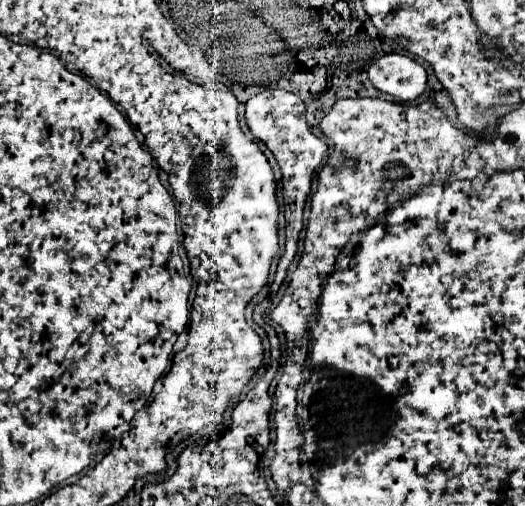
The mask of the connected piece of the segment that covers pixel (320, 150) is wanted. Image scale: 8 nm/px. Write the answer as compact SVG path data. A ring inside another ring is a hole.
M265 90L265 92L259 92L255 94L253 98L247 100L245 104L245 122L249 126L249 130L253 132L253 136L257 136L259 140L263 140L263 144L275 154L275 160L283 172L283 178L281 178L281 184L283 184L283 200L285 200L285 220L287 220L287 226L285 226L285 234L287 234L287 240L285 240L285 252L279 260L279 266L277 266L277 276L275 276L275 282L273 286L279 286L285 278L285 272L295 256L295 250L297 250L297 238L299 238L299 232L301 232L301 226L303 226L303 208L305 208L305 200L307 200L307 194L311 190L311 178L313 178L313 172L315 168L321 164L321 158L323 154L327 152L327 144L323 140L319 140L307 120L305 120L305 104L299 96L287 92L287 90Z

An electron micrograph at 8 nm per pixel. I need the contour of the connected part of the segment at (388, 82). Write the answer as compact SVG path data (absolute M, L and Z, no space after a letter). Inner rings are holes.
M387 54L369 68L373 86L397 100L411 102L427 88L427 72L405 54Z

